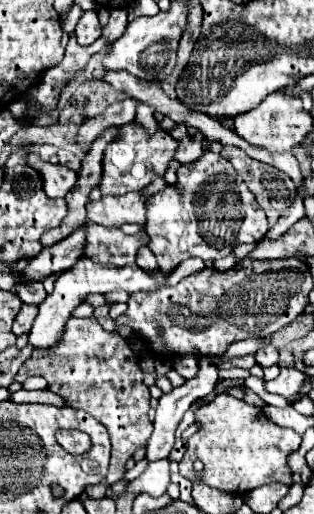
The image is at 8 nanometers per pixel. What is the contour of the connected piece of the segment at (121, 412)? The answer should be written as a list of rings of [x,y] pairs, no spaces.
[[[72,318],[58,344],[60,346],[54,346],[50,354],[38,354],[38,350],[34,350],[20,366],[18,374],[46,378],[48,389],[62,396],[68,408],[84,410],[104,424],[112,442],[110,470],[106,478],[122,478],[126,460],[138,448],[146,446],[152,434],[152,422],[148,420],[150,392],[148,386],[142,384],[144,374],[140,370],[140,356],[130,348],[126,338],[116,332],[106,332],[96,318]]]

